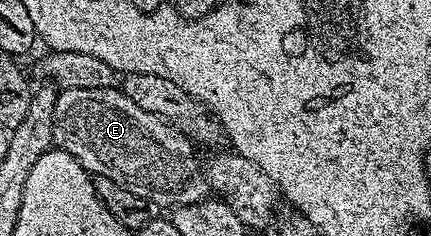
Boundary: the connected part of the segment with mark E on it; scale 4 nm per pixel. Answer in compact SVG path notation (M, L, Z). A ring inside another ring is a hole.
M117 87L103 89L64 89L58 94L53 114L53 144L62 151L71 153L79 165L94 177L107 177L123 189L131 189L135 197L143 197L150 204L167 209L198 203L210 194L206 168L197 160L198 148L179 129L175 129L163 117L139 109L131 97Z

